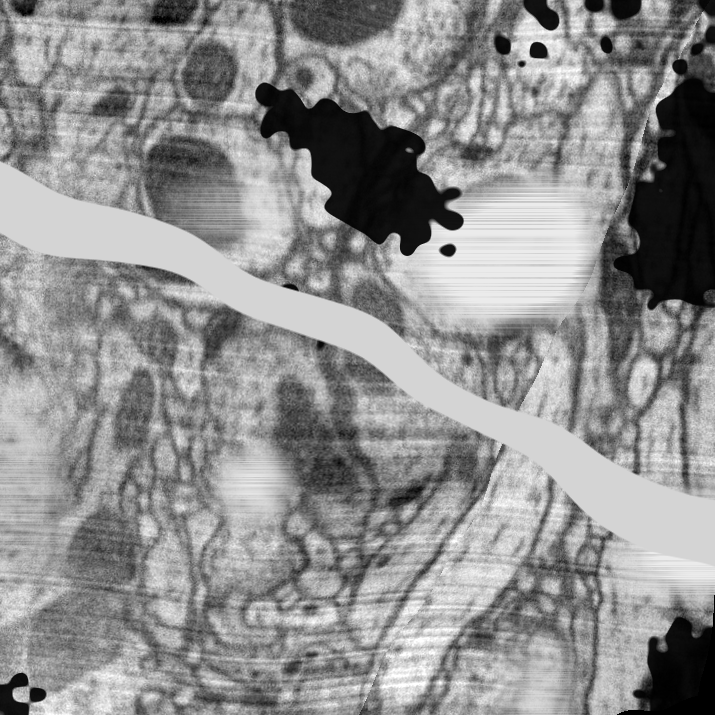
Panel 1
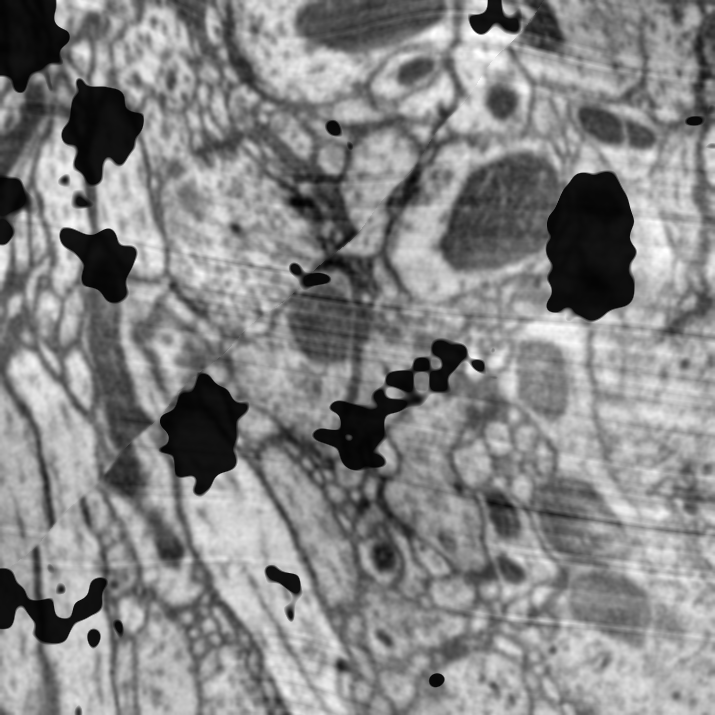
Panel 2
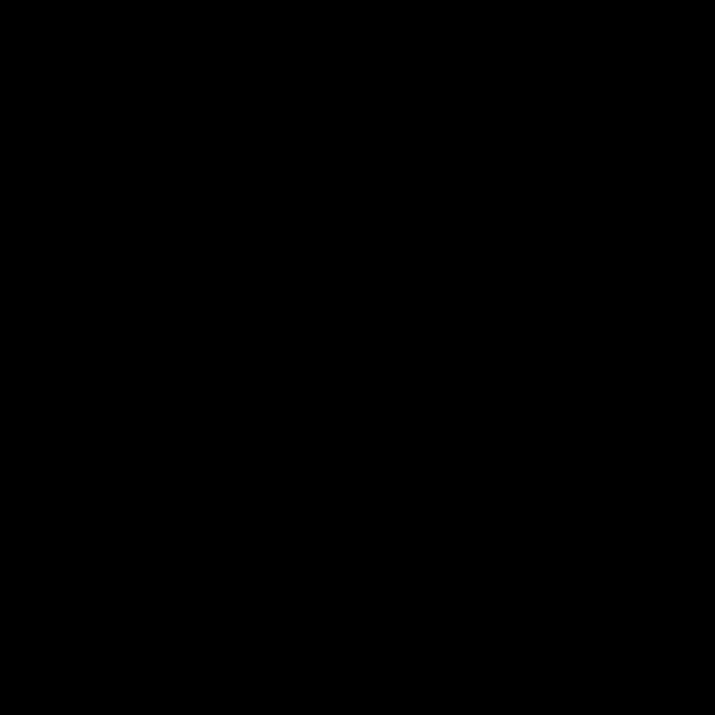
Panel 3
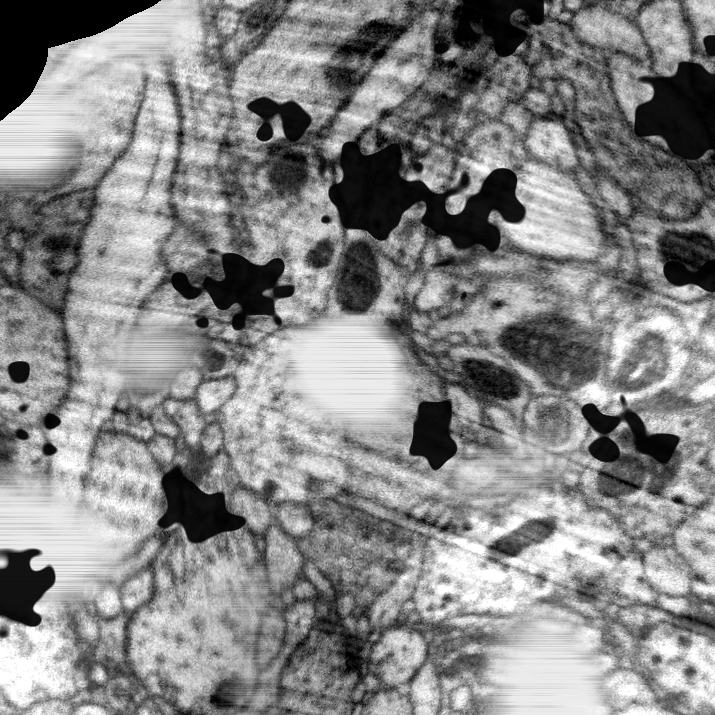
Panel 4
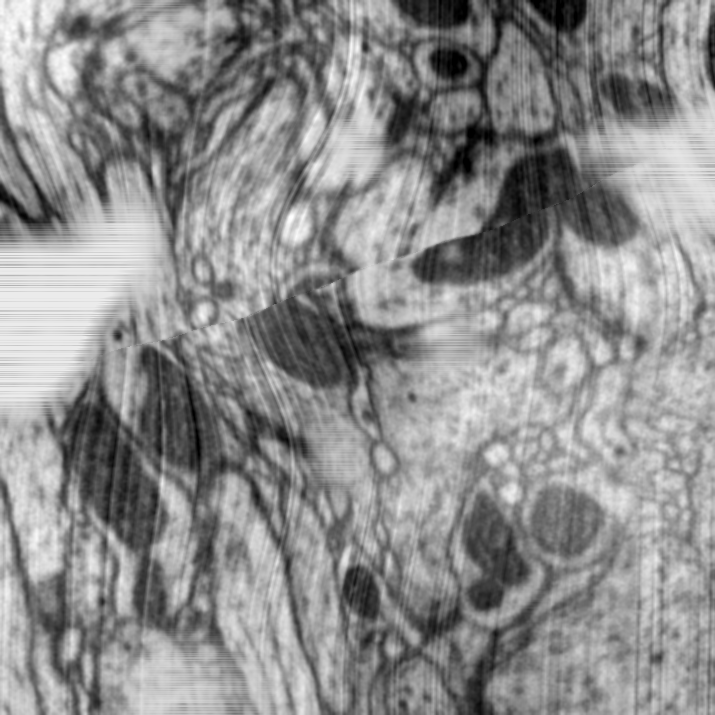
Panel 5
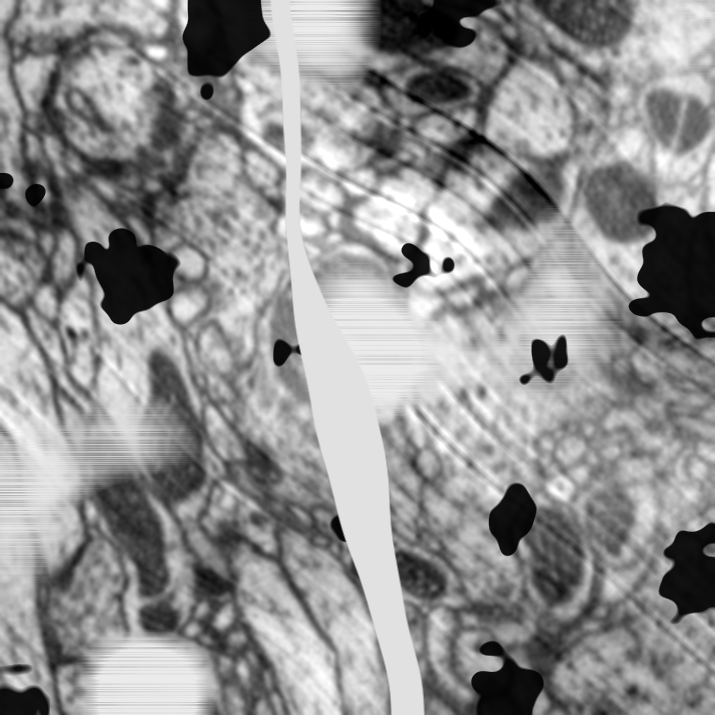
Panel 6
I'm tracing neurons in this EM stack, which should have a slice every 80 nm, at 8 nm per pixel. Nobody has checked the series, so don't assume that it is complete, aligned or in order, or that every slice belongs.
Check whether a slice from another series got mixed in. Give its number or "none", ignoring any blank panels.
4

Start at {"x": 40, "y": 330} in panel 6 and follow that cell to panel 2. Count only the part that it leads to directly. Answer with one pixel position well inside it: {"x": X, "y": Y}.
{"x": 39, "y": 246}

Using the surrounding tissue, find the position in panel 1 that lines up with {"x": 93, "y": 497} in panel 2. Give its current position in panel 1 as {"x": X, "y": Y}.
{"x": 626, "y": 446}

